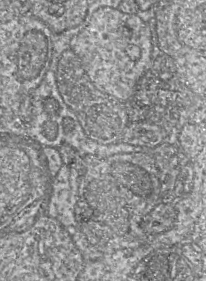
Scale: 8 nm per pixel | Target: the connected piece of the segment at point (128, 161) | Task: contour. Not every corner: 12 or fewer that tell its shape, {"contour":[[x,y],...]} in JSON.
{"contour":[[147,152],[85,155],[75,218],[103,254],[145,243]]}

